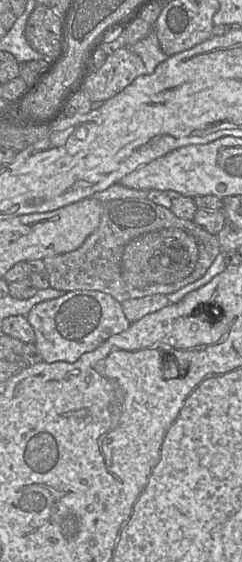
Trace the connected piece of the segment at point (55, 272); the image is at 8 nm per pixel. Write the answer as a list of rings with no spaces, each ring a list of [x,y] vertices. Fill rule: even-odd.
[[[124,198],[103,202],[100,223],[84,243],[76,250],[47,256],[43,259],[49,276],[50,287],[63,292],[75,290],[98,290],[110,294],[122,303],[128,299],[142,298],[154,294],[168,295],[200,279],[220,253],[217,235],[197,225],[193,220],[177,217],[170,209],[145,198]],[[175,228],[193,236],[198,246],[198,260],[193,272],[186,278],[169,285],[151,285],[136,289],[128,285],[121,275],[121,259],[124,247],[131,240],[157,230]]]

